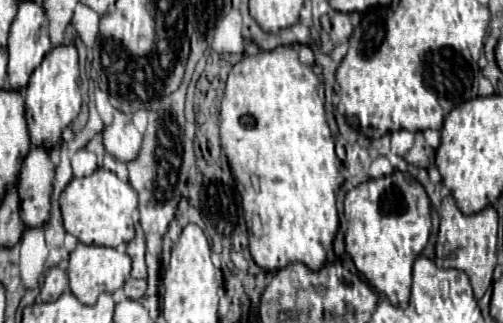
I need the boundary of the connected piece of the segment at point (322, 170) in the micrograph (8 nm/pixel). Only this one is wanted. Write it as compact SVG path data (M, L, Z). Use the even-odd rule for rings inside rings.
M276 46L268 52L260 50L254 56L244 56L228 74L220 108L220 142L242 192L252 258L266 272L280 270L290 262L302 262L312 270L322 268L326 250L332 246L338 230L338 158L326 122L324 100L318 96L318 84L320 78L298 60L294 46Z

